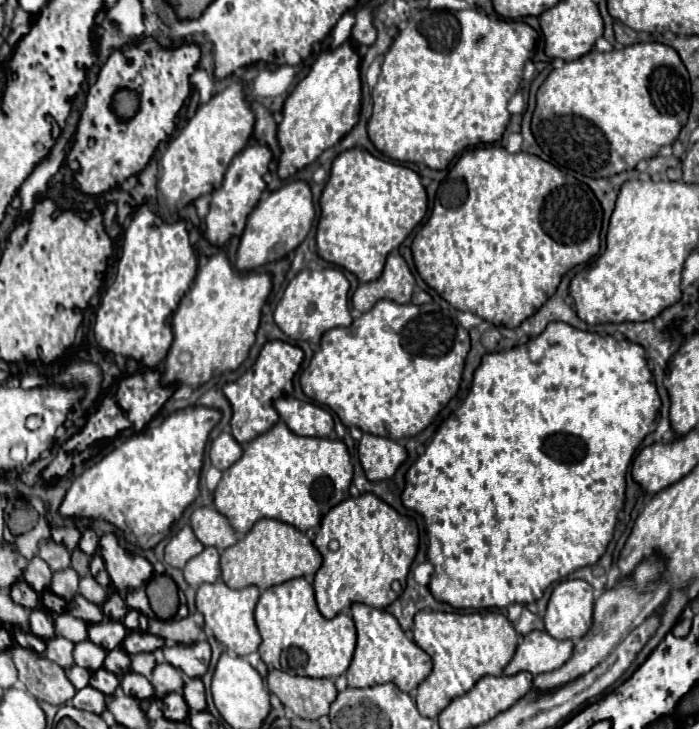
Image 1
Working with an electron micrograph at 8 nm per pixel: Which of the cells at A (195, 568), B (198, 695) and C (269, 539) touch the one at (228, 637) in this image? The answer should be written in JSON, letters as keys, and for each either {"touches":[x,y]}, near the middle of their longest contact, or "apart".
{"A":{"touches":[207,582]},"B":"apart","C":{"touches":[239,588]}}

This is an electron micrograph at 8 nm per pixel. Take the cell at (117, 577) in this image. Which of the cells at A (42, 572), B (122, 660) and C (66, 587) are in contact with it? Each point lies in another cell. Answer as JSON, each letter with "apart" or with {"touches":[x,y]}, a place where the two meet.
{"A":"apart","B":"apart","C":"apart"}

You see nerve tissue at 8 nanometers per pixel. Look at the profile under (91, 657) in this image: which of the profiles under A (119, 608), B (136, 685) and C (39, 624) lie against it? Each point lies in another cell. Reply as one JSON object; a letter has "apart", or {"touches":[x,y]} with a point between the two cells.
{"A":"apart","B":"apart","C":"apart"}

